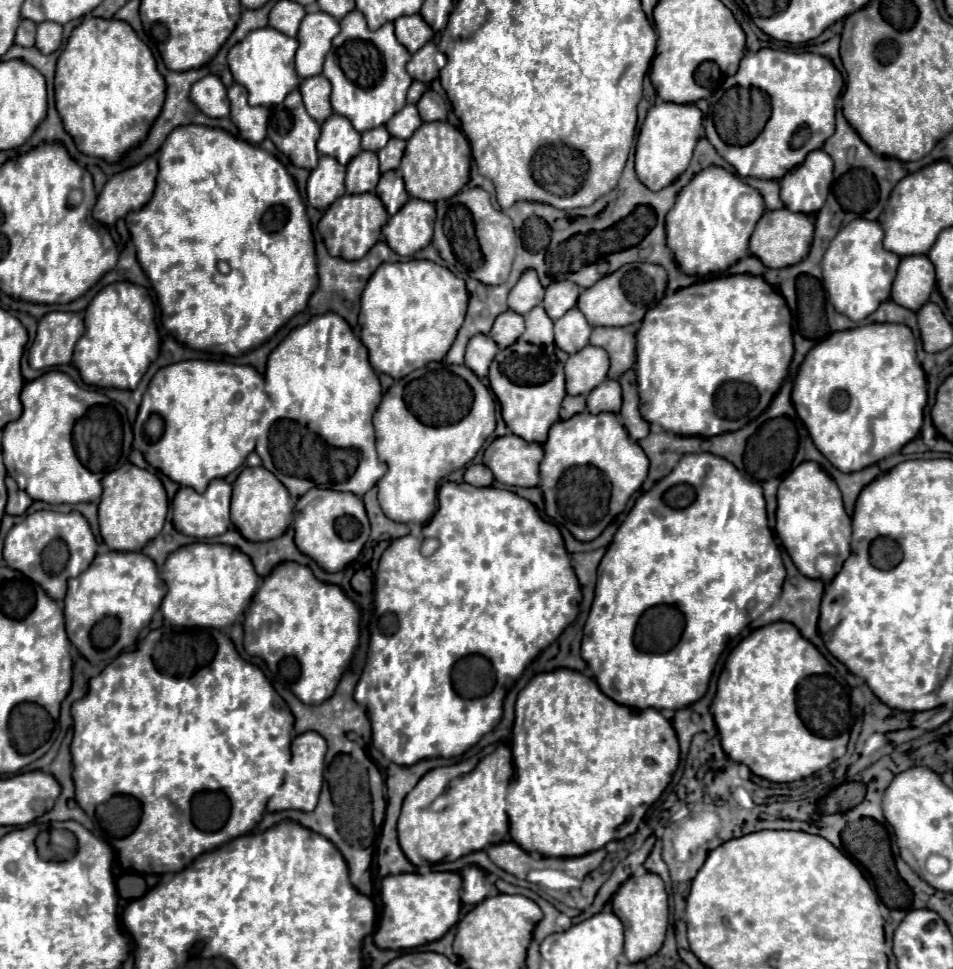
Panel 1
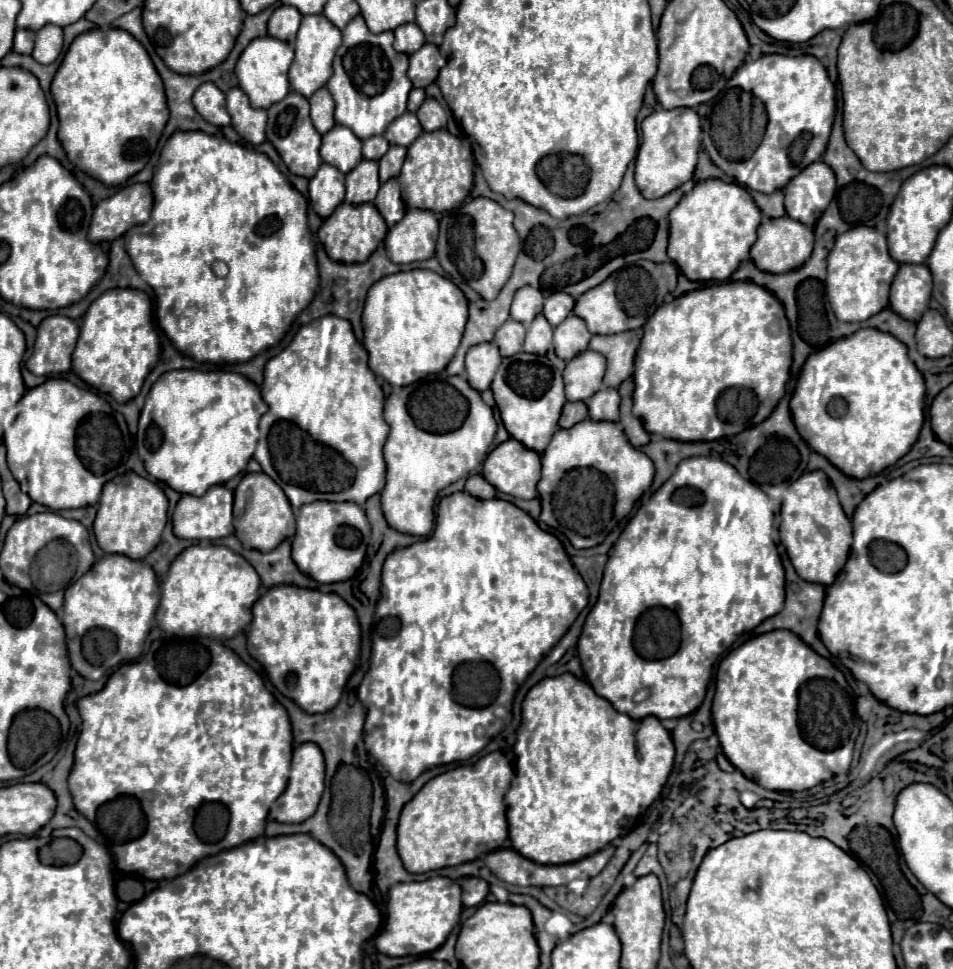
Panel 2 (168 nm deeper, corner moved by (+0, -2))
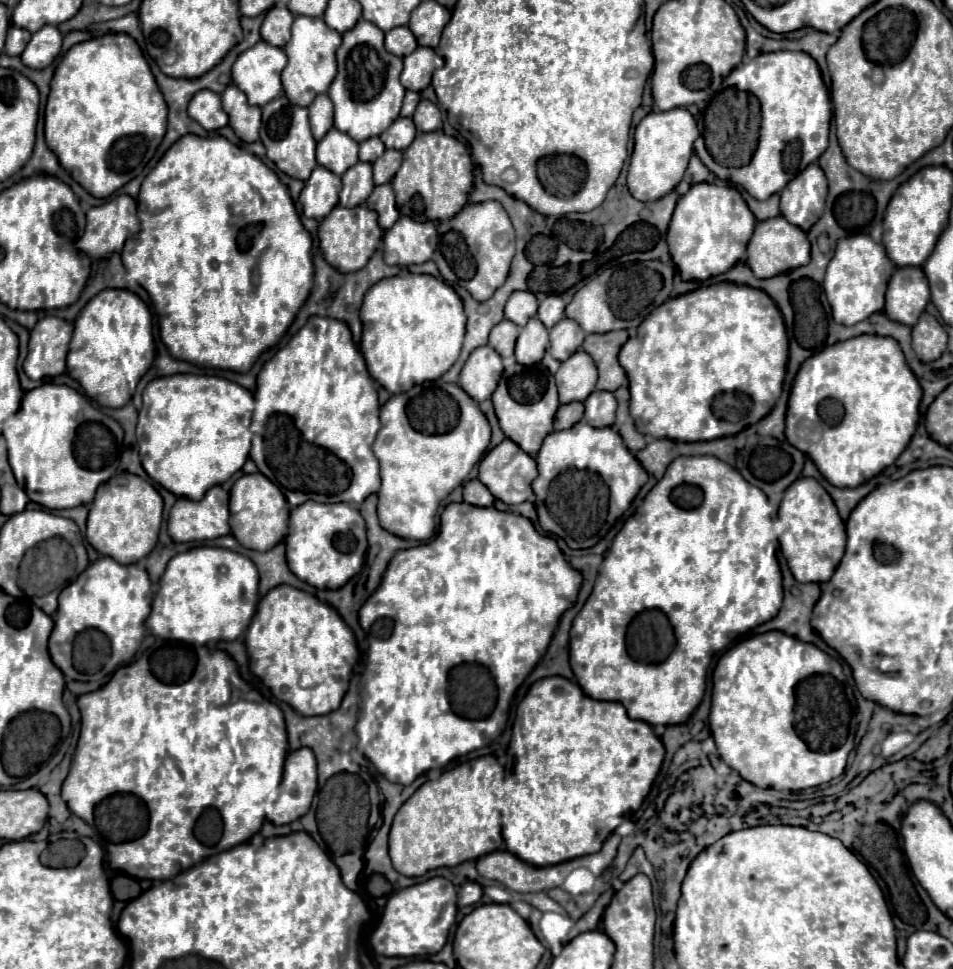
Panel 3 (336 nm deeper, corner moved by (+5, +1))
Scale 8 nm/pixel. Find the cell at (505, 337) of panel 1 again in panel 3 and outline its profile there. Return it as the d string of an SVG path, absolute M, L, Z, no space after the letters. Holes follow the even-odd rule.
M501 320L489 334L489 346L495 348L495 352L503 358L511 358L519 330L521 328L517 324L511 324L511 320Z

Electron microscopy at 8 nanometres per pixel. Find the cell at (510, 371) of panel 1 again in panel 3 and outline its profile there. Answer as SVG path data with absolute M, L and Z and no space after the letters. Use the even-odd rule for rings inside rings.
M513 362L505 366L491 400L493 400L495 414L499 418L499 424L505 436L511 438L515 444L519 444L527 454L535 458L541 448L543 436L553 432L553 418L559 408L557 386L555 386L553 374L541 364L523 366L523 364Z

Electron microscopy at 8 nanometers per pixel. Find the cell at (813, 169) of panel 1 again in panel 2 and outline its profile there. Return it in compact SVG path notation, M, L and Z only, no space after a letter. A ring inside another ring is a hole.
M824 161L808 165L784 187L786 215L814 227L836 191L832 169Z

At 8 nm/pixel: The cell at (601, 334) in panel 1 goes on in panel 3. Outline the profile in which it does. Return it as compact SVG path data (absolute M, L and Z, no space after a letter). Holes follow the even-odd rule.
M627 330L619 332L605 332L605 334L589 334L583 342L583 350L591 354L599 368L599 380L597 388L599 390L609 390L615 392L619 386L625 384L627 374L621 368L617 356L621 346L627 342Z

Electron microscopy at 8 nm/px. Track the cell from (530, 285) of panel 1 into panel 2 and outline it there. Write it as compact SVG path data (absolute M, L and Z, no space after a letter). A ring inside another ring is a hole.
M522 287L520 291L516 291L514 295L514 301L512 301L512 309L510 309L510 317L524 323L524 325L530 325L532 319L542 313L542 293L534 287Z

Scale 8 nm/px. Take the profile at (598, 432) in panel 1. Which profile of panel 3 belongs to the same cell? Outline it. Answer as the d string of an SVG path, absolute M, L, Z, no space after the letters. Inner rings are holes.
M579 420L569 430L545 436L537 454L539 476L533 480L539 526L563 538L569 548L595 546L629 508L649 474L611 428L593 428Z

